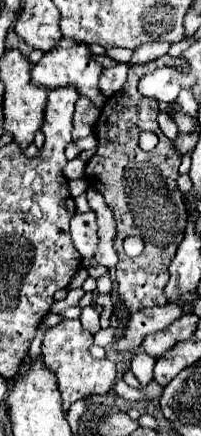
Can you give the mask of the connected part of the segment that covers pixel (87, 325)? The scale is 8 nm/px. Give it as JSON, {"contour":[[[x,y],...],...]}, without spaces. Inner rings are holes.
{"contour":[[[84,307],[82,315],[80,315],[80,323],[86,331],[90,331],[92,335],[96,331],[100,331],[100,315],[94,311],[94,307]]]}

